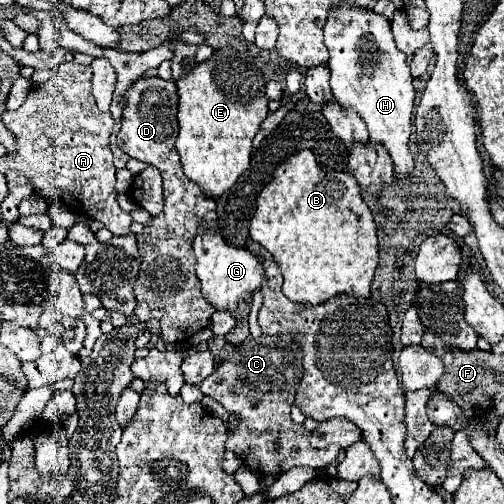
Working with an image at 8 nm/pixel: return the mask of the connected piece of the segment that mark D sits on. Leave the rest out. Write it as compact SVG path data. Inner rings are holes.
M160 77L140 79L126 93L128 103L124 105L122 129L116 137L120 151L128 157L154 165L164 179L164 211L152 217L148 227L136 235L140 271L134 283L136 309L134 317L144 323L148 319L160 321L160 337L164 343L172 345L186 341L196 331L210 325L214 307L200 293L200 279L196 277L196 257L192 253L192 237L200 223L216 227L216 203L206 197L204 191L190 181L180 165L174 141L178 137L178 101L174 81L164 81Z

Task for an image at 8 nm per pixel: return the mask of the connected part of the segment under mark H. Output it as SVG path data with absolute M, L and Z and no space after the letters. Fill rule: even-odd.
M342 1L328 13L328 21L324 25L324 43L330 51L328 63L332 71L330 87L334 99L344 107L356 109L356 113L364 117L370 131L370 141L374 145L382 143L388 149L396 175L410 177L414 171L414 159L408 151L408 137L416 93L412 87L406 55L394 43L390 21L372 9Z

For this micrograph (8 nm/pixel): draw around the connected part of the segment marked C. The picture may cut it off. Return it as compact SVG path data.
M250 335L238 347L234 345L234 351L214 367L204 383L200 383L204 395L214 397L238 419L236 429L226 439L226 449L236 453L244 465L260 475L278 477L296 465L322 469L340 453L340 447L314 449L310 445L310 431L290 419L290 407L300 381L302 353L294 335Z

